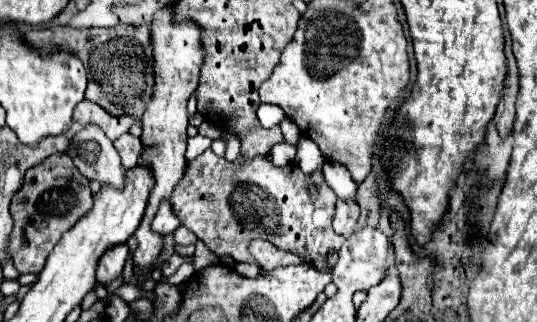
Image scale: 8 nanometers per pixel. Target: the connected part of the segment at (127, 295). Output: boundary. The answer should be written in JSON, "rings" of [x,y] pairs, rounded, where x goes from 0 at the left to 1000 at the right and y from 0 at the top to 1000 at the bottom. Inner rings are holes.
{"rings":[[[250,879],[227,882],[209,913],[201,913],[194,935],[201,944],[212,922],[222,919],[236,941],[244,941],[263,922],[287,929],[289,913],[283,904],[268,904],[251,888]]]}

